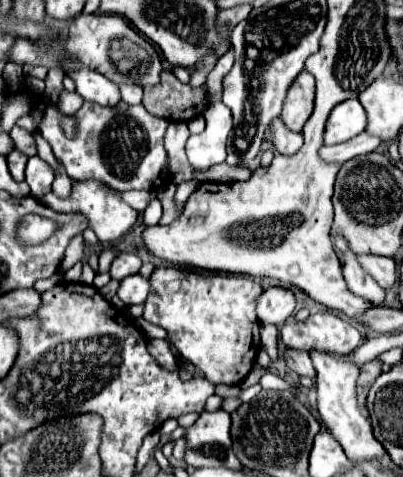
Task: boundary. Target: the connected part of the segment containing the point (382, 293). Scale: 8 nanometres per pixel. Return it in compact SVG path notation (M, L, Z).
M334 236L334 248L344 252L344 280L348 284L348 290L352 290L352 294L364 298L368 304L378 306L384 302L386 298L386 290L380 288L356 262L354 252L348 248L346 240L342 236Z

